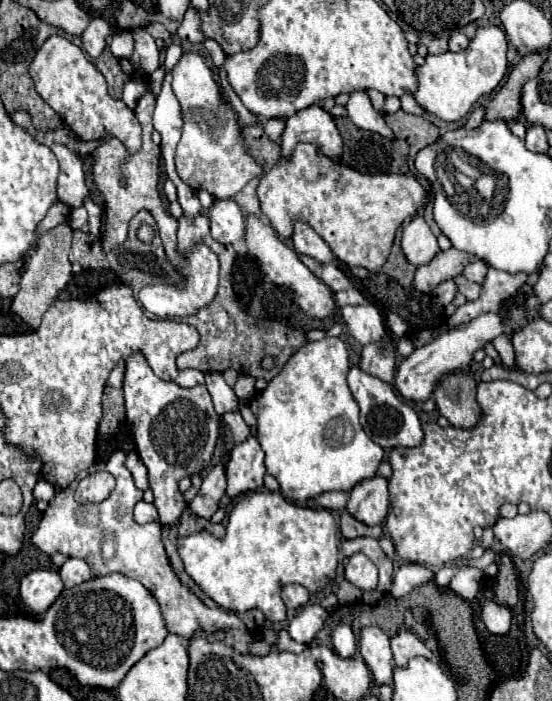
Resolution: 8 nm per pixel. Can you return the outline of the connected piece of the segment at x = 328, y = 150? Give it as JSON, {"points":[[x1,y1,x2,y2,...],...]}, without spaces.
{"points":[[313,104,311,108,305,108,303,112,297,112,287,120,285,132,281,136,281,148,283,156,289,156,295,144,299,142,313,142,321,148,323,154,339,160,341,156,341,136,333,122,333,116,325,112,319,104]]}

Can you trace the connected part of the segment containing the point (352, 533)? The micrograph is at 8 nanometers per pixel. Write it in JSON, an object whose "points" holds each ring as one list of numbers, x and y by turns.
{"points":[[341,510,341,534,343,538,359,538,359,536,371,536,371,538,379,538,383,534,381,526,367,526,363,522,359,522,357,518,353,518,347,510]]}

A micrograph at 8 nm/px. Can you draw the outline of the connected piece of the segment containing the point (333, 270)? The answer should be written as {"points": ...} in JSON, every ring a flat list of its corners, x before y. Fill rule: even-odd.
{"points":[[301,256,301,260,303,260,303,264,305,264,323,284,327,284,333,292,345,290,345,288,351,286,351,280,349,280,349,276,345,274,345,270,343,270,341,266,335,266,335,264,325,264,325,266,321,266,321,264,317,264,313,258,309,258,309,256]]}

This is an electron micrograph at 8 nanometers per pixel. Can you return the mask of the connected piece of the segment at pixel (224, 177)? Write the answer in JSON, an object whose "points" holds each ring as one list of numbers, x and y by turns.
{"points":[[185,52,173,68,173,92,183,108,183,136,177,144,175,166,179,178,193,190,207,190,213,198,231,198,251,178,263,172,259,160,249,154,239,118,229,102,221,98,215,72,197,52]]}

